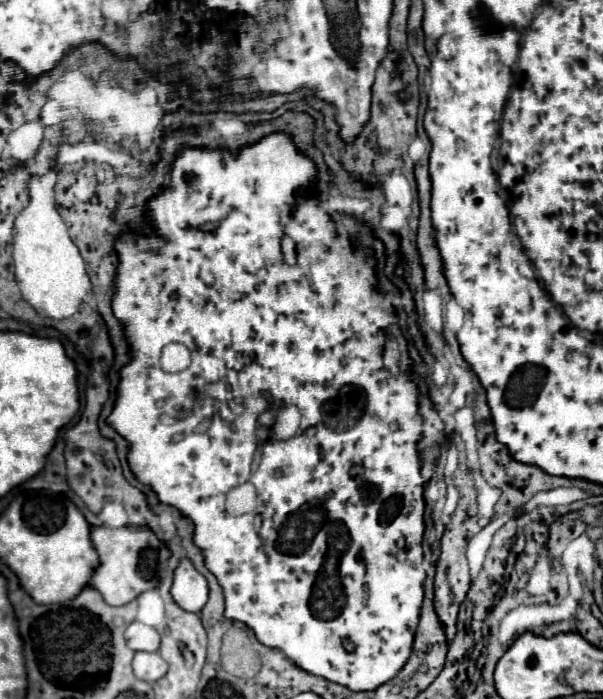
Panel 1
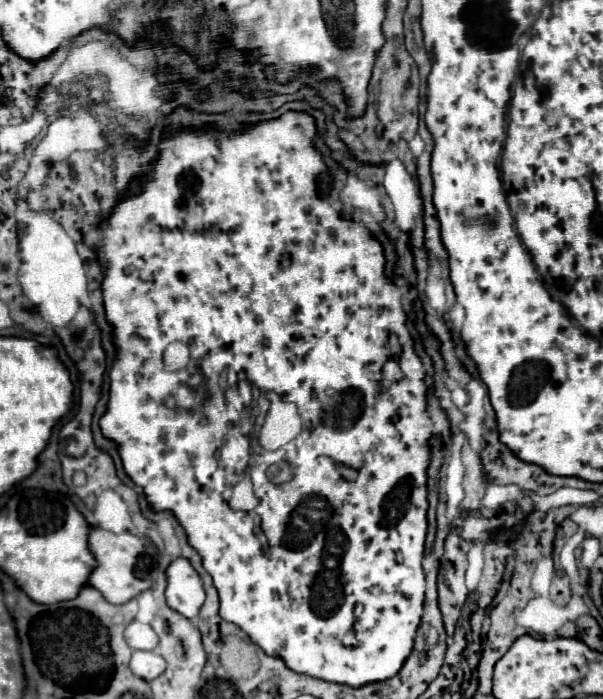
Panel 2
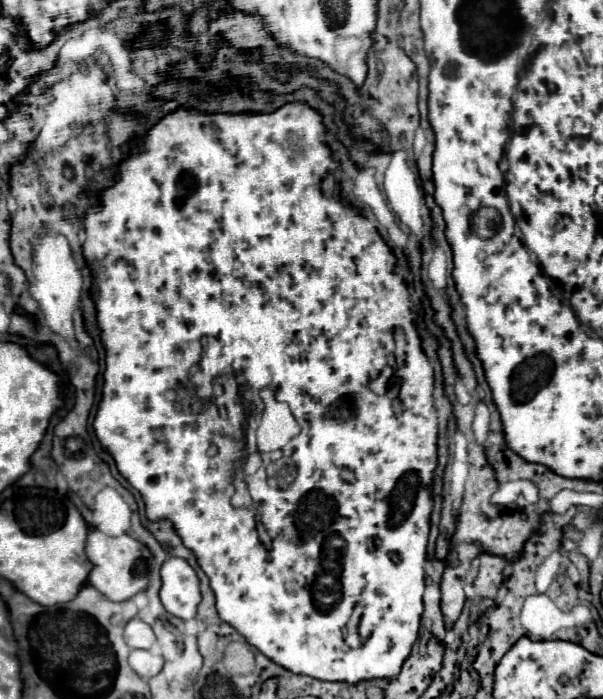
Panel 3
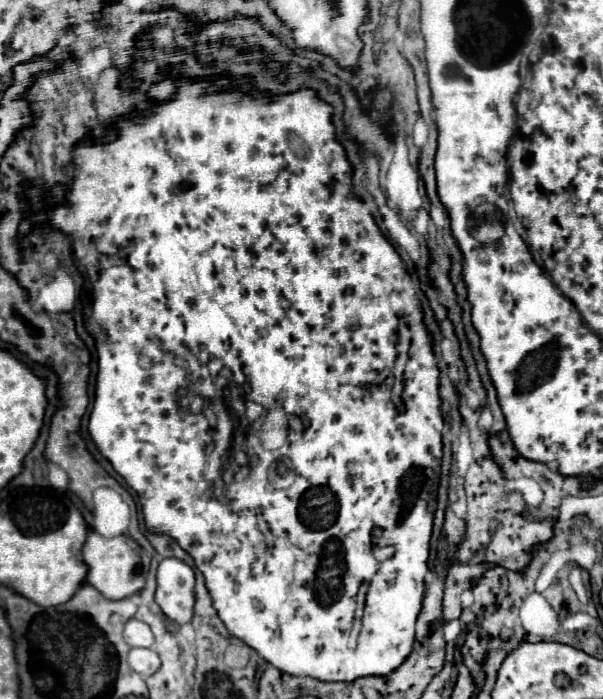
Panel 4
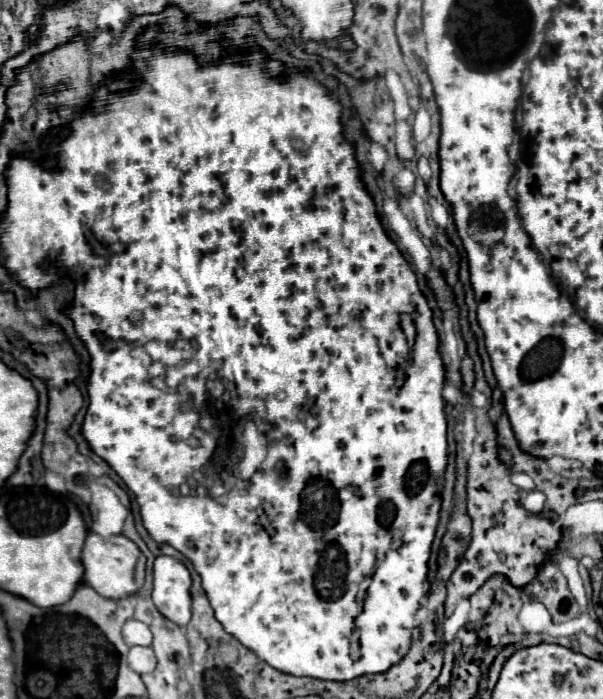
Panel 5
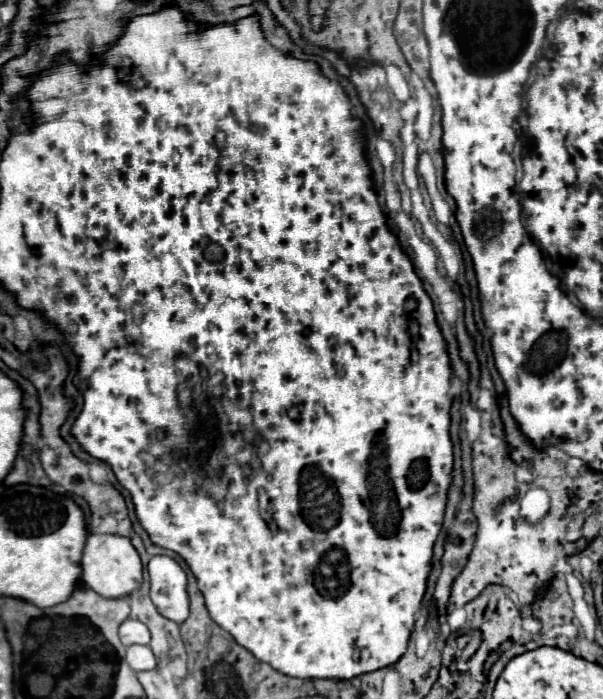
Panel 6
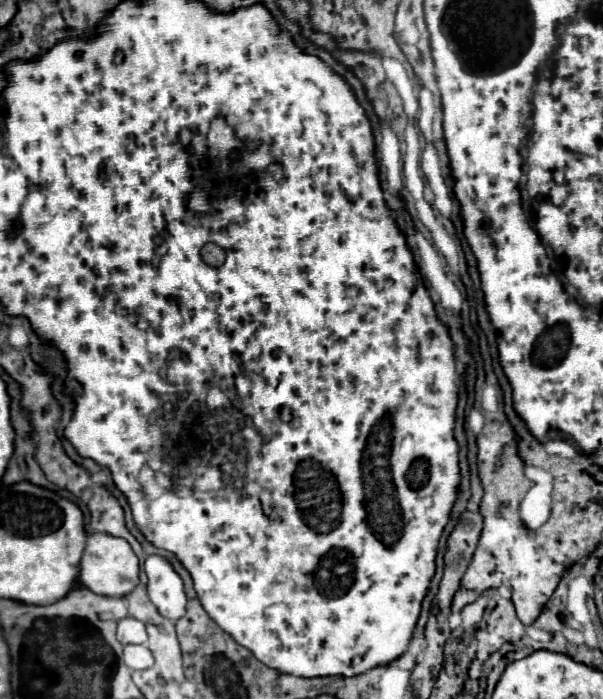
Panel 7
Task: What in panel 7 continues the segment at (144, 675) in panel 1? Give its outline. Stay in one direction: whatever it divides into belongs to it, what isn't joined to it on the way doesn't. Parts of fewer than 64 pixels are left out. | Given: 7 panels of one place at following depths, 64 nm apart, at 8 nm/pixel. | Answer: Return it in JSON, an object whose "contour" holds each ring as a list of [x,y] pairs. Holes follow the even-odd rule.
{"contour":[[[130,644],[124,648],[124,662],[132,670],[146,670],[154,664],[154,658],[152,658],[152,652],[148,650],[148,646]]]}

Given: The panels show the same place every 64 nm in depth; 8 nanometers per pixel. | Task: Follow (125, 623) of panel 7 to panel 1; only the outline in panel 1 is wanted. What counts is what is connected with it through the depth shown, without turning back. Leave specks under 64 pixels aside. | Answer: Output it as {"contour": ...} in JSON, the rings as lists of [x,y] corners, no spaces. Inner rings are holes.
{"contour":[[[132,622],[126,630],[126,642],[132,650],[156,652],[160,648],[160,634],[142,622]]]}

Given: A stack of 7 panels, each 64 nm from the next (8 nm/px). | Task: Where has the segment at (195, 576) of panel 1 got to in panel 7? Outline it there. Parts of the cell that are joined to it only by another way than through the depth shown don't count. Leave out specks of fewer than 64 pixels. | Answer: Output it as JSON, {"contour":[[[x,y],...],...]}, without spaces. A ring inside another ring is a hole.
{"contour":[[[148,556],[144,570],[148,574],[148,598],[168,620],[180,620],[186,612],[186,594],[180,574],[162,556]]]}

